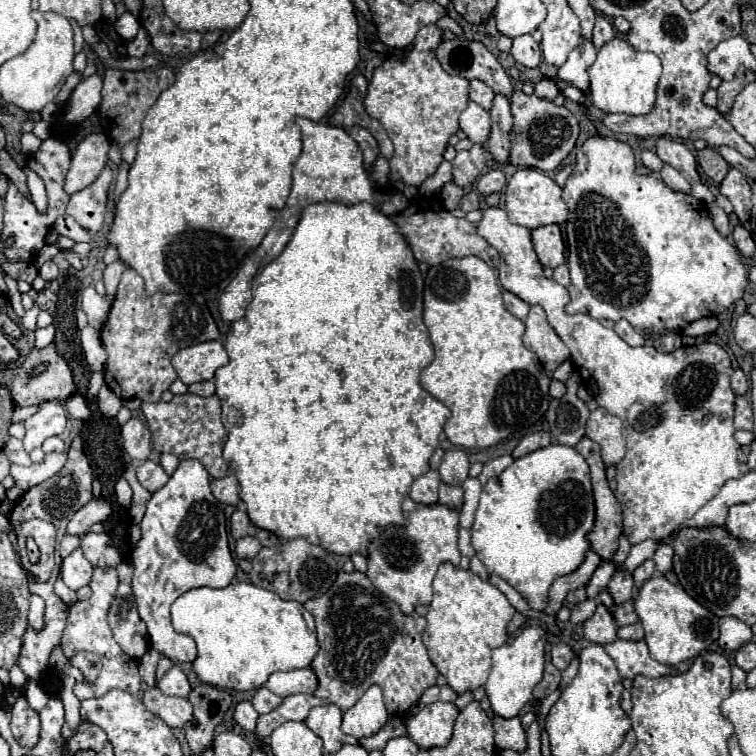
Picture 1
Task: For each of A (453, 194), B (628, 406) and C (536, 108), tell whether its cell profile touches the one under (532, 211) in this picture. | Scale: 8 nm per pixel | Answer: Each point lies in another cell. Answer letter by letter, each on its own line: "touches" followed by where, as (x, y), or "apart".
A: apart
B: touches (512, 221)
C: touches (537, 169)

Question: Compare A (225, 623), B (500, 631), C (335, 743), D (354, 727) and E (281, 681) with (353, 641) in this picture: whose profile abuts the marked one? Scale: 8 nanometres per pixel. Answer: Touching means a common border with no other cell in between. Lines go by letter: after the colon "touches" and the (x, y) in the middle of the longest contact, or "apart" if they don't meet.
A: touches (315, 630)
B: touches (426, 647)
C: touches (323, 705)
D: touches (365, 691)
E: touches (306, 693)

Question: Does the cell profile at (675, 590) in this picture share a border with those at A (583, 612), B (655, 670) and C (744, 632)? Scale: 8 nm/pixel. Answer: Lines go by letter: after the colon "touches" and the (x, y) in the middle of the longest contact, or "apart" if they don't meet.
A: apart
B: touches (654, 658)
C: touches (719, 631)

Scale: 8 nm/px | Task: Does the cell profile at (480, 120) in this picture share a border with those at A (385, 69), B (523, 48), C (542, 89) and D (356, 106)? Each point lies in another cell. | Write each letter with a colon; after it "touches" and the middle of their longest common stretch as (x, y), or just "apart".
A: touches (460, 114)
B: apart
C: apart
D: apart

